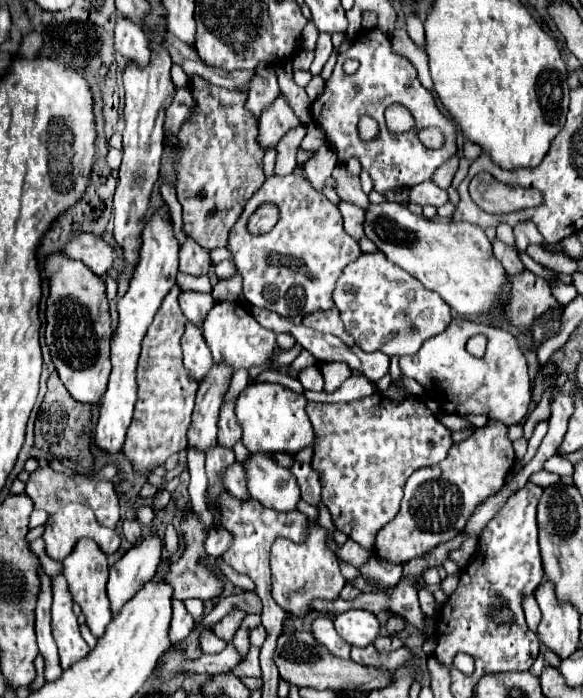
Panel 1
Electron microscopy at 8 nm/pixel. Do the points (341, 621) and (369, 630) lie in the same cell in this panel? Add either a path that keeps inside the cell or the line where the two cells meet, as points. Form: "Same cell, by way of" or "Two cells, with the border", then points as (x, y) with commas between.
Same cell, by way of (355, 628)

